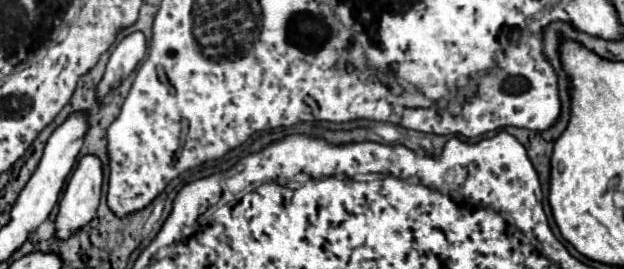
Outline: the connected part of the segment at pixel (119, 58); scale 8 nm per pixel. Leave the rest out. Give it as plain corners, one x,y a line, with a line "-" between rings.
132,32
124,36
118,46
112,50
104,78
98,86
98,100
102,100
112,88
116,88
124,78
130,76
130,72
136,68
136,64
146,56
146,38
142,32

